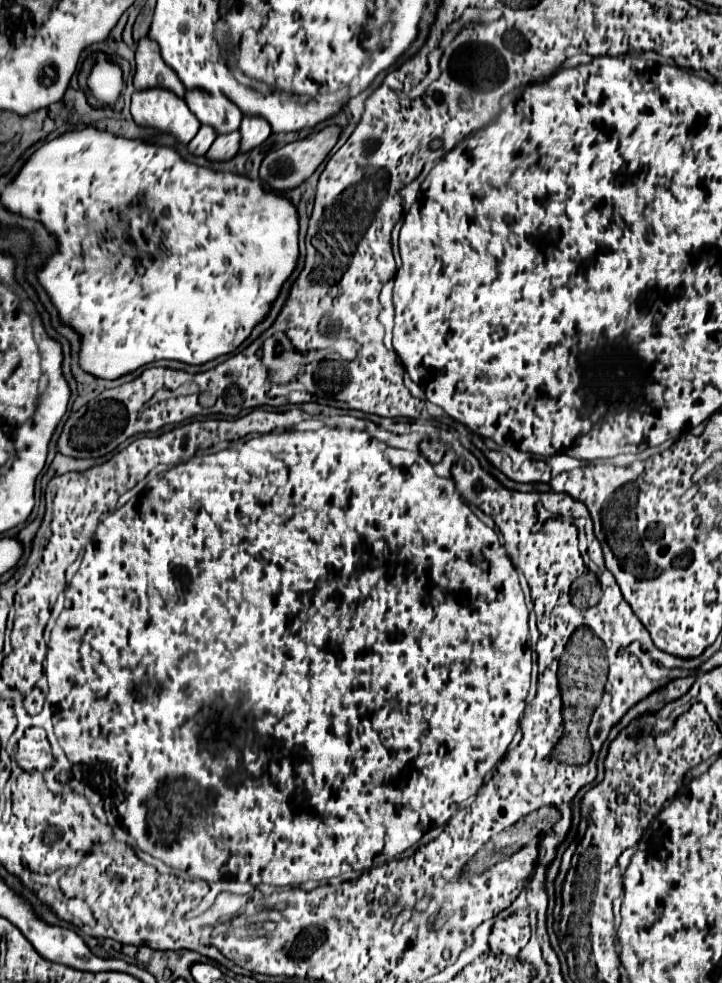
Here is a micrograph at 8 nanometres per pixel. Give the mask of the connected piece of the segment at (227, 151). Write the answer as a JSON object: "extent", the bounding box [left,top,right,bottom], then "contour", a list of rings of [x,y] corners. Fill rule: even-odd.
{"extent":[206,131,240,161],"contour":[[[238,131],[230,133],[230,135],[216,137],[216,141],[208,149],[206,157],[208,157],[208,161],[230,161],[238,153],[238,145],[240,145],[240,133]]]}

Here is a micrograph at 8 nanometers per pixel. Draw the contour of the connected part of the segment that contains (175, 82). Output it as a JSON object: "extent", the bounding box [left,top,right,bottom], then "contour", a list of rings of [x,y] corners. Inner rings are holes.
{"extent":[134,37,186,99],"contour":[[[144,37],[136,47],[136,75],[134,75],[134,87],[138,91],[162,87],[172,93],[176,93],[180,99],[184,99],[186,89],[176,77],[176,73],[162,61],[160,49],[154,41]]]}

